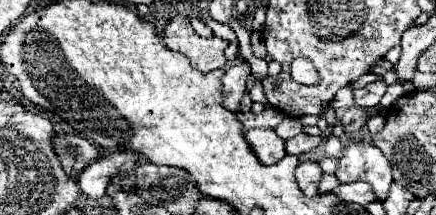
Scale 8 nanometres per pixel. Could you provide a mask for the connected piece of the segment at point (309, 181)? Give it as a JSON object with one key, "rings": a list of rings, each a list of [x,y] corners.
{"rings":[[[302,162],[296,172],[296,182],[298,182],[298,188],[306,194],[306,196],[314,196],[316,194],[316,186],[320,182],[320,176],[322,176],[322,170],[318,166],[318,162]]]}

